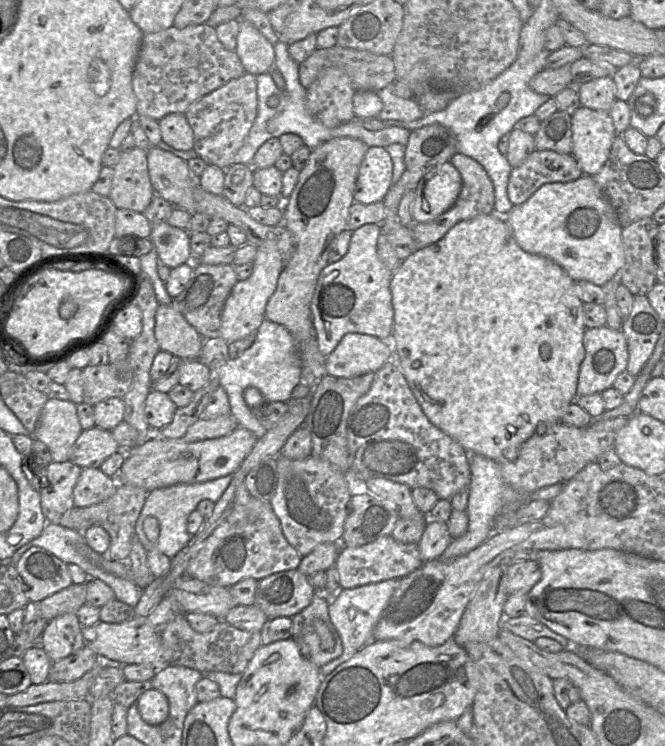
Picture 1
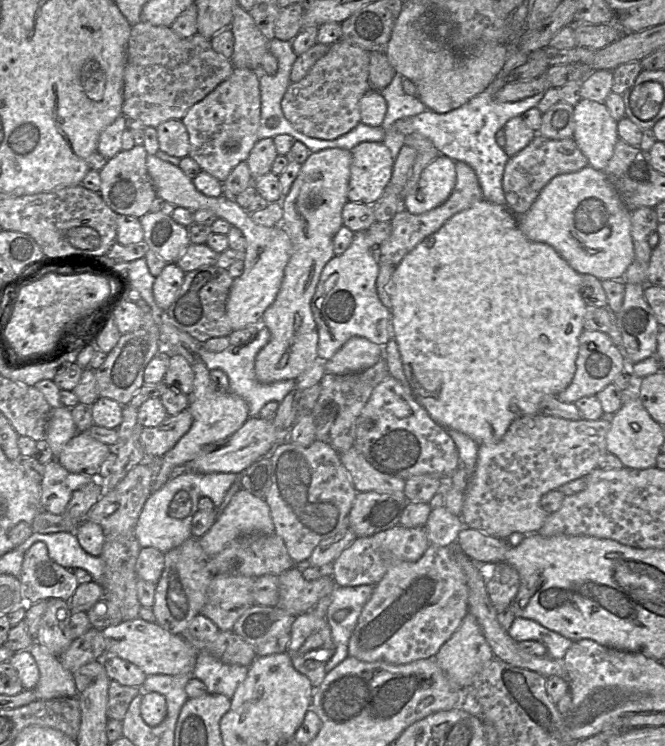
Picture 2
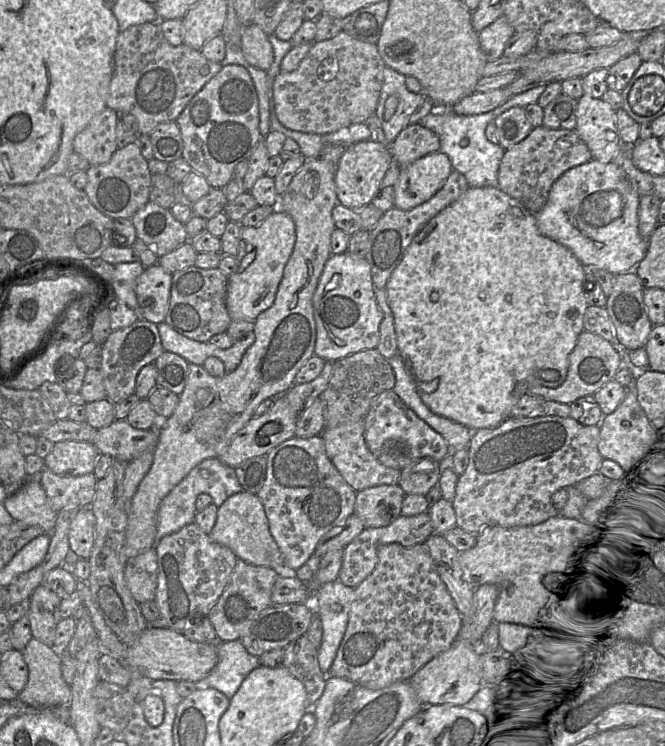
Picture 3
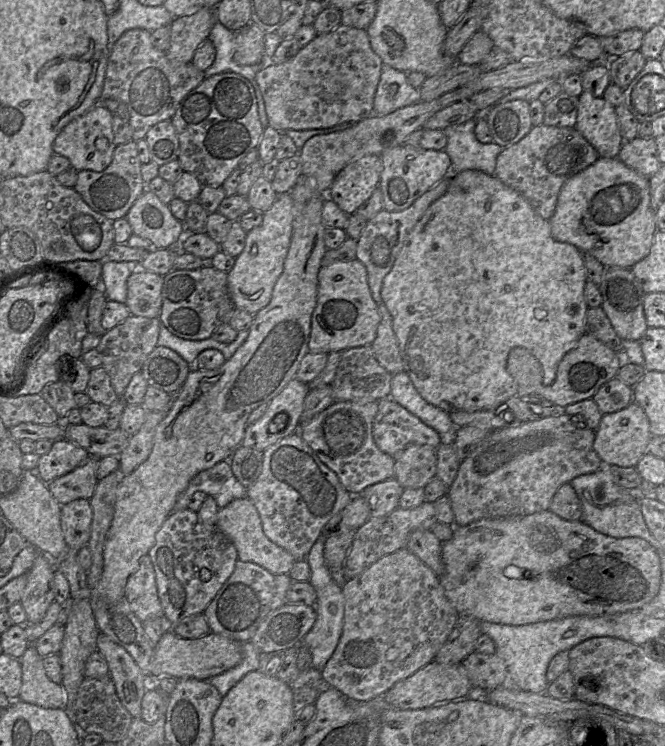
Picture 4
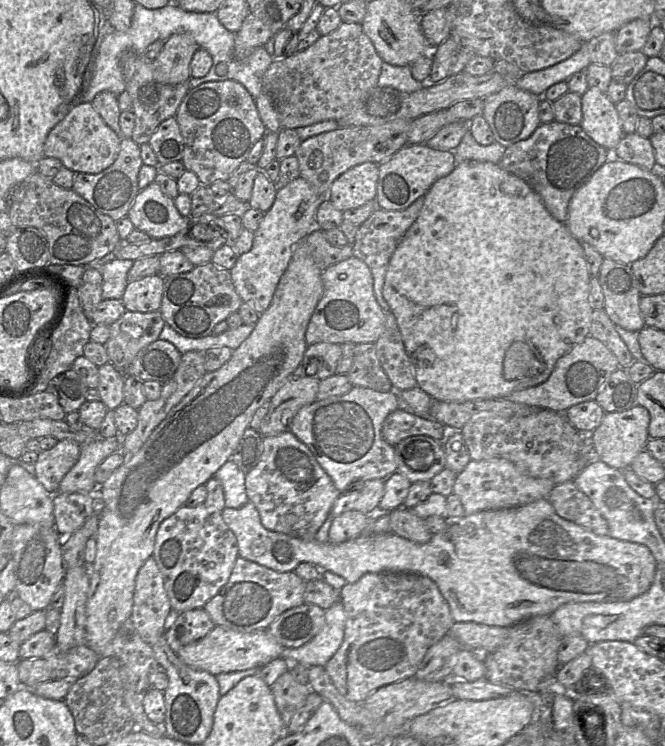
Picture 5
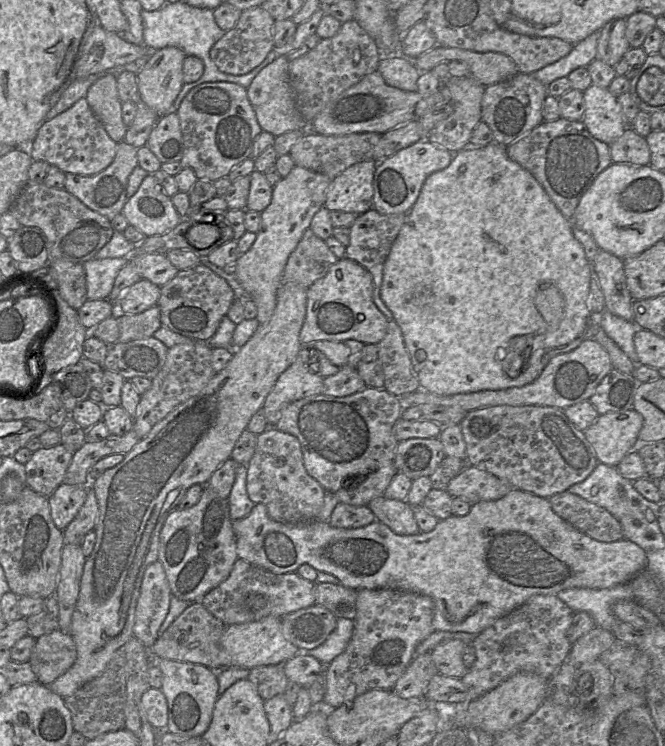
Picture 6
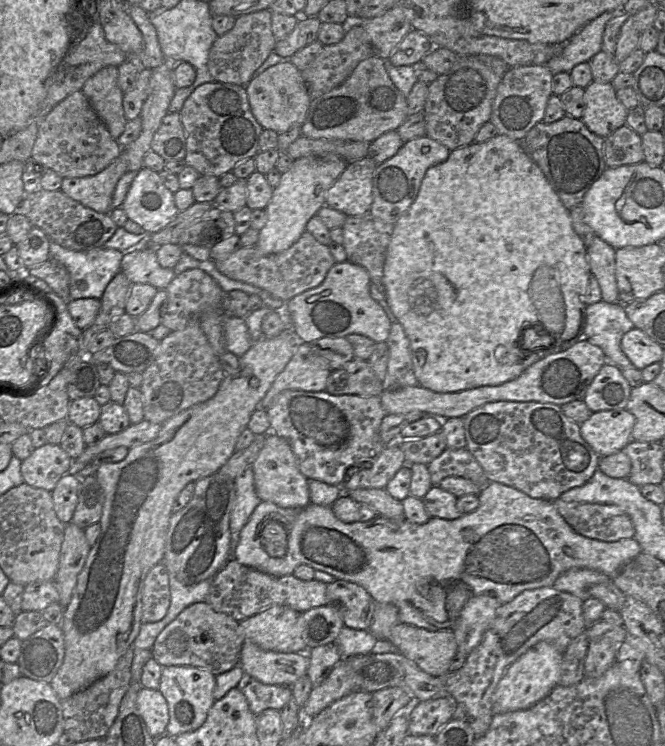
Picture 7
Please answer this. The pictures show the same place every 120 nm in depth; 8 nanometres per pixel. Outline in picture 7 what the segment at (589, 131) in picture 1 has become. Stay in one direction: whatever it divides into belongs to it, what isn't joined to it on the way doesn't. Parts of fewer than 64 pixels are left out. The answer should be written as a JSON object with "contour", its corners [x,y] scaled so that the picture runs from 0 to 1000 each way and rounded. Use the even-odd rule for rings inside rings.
{"contour":[[[892,107],[878,123],[878,149],[872,158],[893,180],[911,185],[940,168],[944,149],[928,131],[919,110]]]}

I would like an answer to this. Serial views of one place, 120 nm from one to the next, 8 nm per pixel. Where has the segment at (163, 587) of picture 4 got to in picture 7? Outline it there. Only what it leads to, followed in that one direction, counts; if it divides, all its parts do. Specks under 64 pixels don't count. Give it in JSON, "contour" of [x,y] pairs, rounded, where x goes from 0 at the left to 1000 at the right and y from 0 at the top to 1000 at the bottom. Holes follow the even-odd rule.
{"contour":[[[323,634],[293,645],[287,670],[257,692],[245,755],[274,783],[319,776],[347,748],[346,689],[353,665],[352,643]]]}

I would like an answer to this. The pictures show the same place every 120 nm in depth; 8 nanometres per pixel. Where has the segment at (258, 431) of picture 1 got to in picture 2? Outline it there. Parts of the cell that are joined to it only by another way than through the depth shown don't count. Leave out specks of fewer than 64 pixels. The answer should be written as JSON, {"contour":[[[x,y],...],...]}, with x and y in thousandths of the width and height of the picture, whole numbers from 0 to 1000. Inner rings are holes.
{"contour":[[[391,436],[385,452],[361,466],[344,465],[329,473],[313,471],[307,464],[301,466],[301,477],[314,497],[331,495],[341,501],[346,525],[370,538],[376,559],[389,559],[389,552],[403,539],[417,539],[421,542],[430,529],[445,520],[444,509],[424,509],[406,515],[397,515],[386,509],[382,493],[383,481],[392,468],[405,458],[406,450],[403,440]]]}

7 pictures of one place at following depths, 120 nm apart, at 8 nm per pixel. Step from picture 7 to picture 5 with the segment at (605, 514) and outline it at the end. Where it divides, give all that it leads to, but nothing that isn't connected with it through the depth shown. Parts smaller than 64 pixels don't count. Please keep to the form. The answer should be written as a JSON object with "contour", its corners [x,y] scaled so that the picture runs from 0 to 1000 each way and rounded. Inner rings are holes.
{"contour":[[[862,645],[836,650],[823,666],[836,688],[901,718],[913,718],[914,701],[892,673],[868,653]]]}

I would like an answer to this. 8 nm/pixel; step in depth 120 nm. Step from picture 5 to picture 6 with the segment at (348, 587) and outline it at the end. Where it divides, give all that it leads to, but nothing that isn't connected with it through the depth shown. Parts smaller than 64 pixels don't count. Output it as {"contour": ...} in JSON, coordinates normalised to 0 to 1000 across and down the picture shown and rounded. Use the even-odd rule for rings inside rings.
{"contour":[[[589,790],[537,791],[532,845],[520,870],[489,898],[490,924],[484,948],[502,950],[559,924],[589,925],[626,879],[627,866],[654,845],[650,838],[653,808],[644,799]]]}

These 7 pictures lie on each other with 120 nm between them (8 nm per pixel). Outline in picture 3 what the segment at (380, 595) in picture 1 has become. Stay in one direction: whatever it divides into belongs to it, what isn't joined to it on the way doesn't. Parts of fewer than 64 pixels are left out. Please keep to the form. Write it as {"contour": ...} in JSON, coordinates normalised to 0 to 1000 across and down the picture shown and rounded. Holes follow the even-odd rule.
{"contour":[[[504,777],[475,788],[466,807],[486,842],[478,887],[492,905],[520,847],[531,803],[532,788]]]}

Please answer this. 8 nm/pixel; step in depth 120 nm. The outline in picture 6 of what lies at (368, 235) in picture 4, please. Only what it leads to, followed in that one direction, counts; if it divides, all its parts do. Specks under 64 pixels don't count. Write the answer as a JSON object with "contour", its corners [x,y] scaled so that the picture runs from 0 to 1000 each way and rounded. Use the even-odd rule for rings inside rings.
{"contour":[[[558,279],[555,283],[538,288],[526,307],[526,326],[520,331],[520,345],[535,350],[550,359],[561,373],[561,402],[568,414],[579,422],[583,432],[592,429],[589,418],[571,403],[571,387],[576,377],[576,361],[579,350],[586,339],[589,328],[597,319],[612,286],[577,288]]]}

